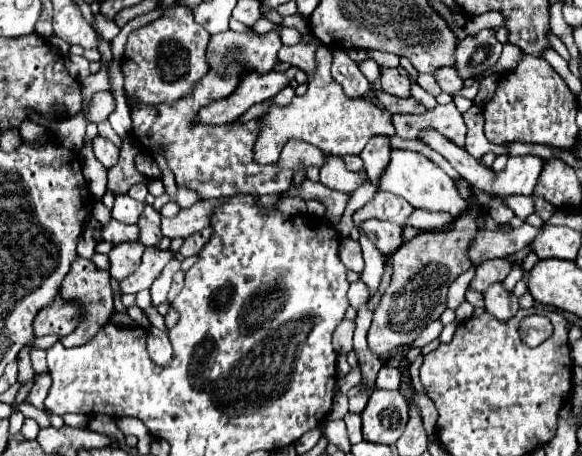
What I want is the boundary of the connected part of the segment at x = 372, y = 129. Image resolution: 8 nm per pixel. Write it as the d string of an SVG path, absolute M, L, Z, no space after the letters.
M322 46L315 56L318 60L318 68L308 76L308 92L302 98L294 98L292 104L286 108L270 106L266 114L262 114L262 132L260 140L256 142L256 162L260 164L274 164L278 162L282 146L290 138L304 140L316 148L320 148L324 154L360 154L370 138L374 136L394 136L394 124L392 114L386 110L376 108L372 102L358 98L350 100L344 96L344 90L334 78L330 76L330 50Z

